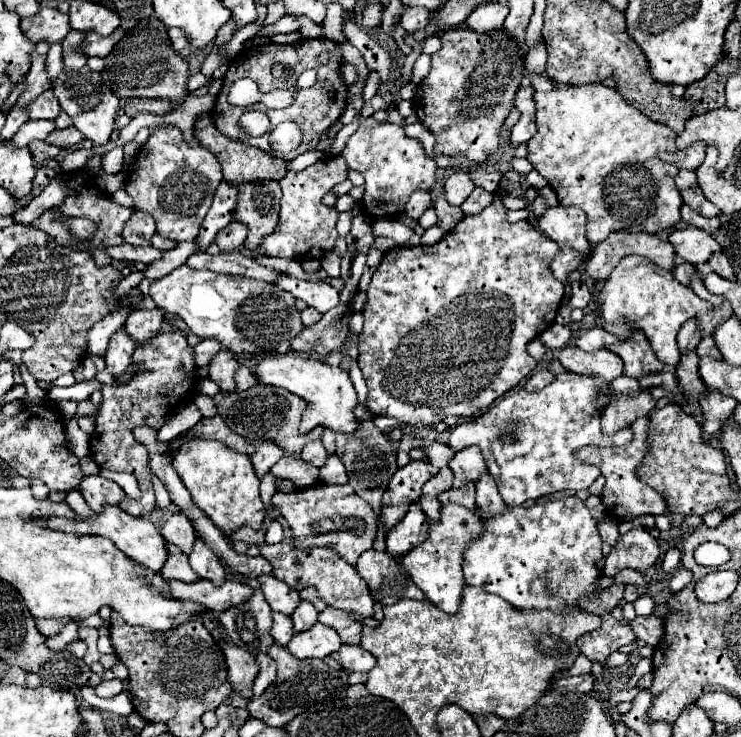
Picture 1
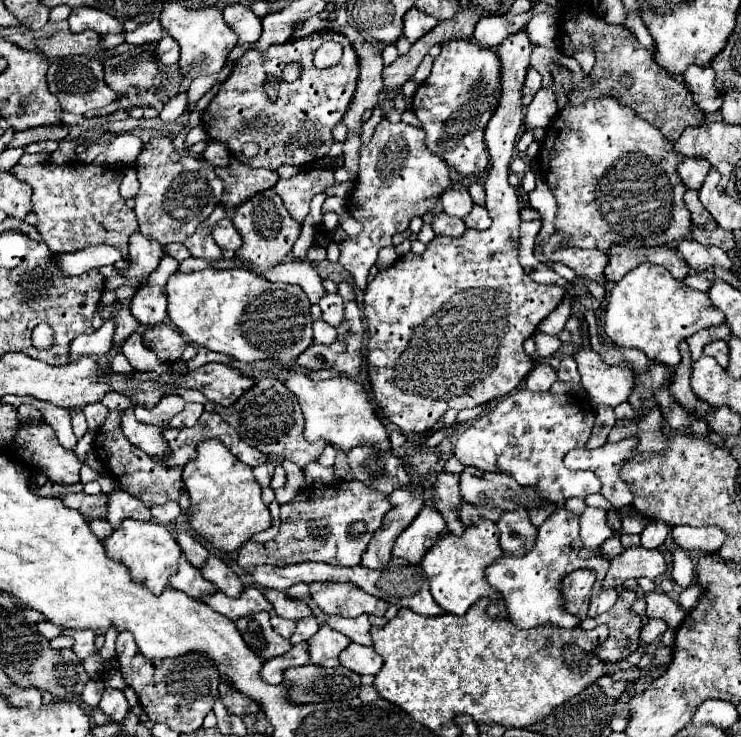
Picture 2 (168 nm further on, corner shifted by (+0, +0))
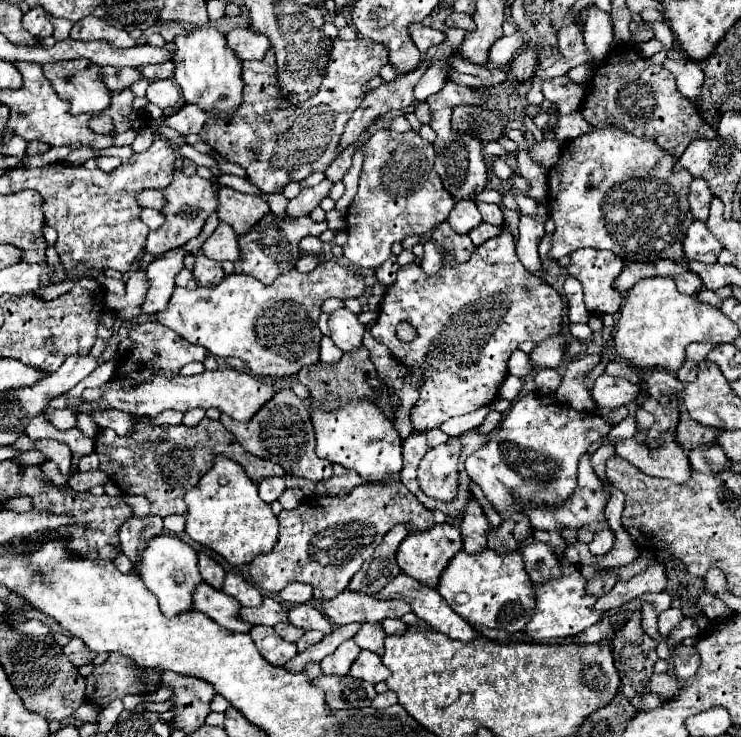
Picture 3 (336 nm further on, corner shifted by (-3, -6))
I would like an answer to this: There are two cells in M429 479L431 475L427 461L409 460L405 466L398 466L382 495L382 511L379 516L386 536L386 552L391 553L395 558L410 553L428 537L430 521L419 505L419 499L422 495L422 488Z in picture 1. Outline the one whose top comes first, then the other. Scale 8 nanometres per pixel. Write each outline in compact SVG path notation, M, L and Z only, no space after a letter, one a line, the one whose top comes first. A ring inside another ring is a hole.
M409 460L405 466L398 466L382 495L379 516L385 533L398 525L413 503L419 502L422 488L429 479L431 475L427 461Z
M419 502L413 503L398 525L385 533L386 552L400 558L410 553L428 537L430 521Z

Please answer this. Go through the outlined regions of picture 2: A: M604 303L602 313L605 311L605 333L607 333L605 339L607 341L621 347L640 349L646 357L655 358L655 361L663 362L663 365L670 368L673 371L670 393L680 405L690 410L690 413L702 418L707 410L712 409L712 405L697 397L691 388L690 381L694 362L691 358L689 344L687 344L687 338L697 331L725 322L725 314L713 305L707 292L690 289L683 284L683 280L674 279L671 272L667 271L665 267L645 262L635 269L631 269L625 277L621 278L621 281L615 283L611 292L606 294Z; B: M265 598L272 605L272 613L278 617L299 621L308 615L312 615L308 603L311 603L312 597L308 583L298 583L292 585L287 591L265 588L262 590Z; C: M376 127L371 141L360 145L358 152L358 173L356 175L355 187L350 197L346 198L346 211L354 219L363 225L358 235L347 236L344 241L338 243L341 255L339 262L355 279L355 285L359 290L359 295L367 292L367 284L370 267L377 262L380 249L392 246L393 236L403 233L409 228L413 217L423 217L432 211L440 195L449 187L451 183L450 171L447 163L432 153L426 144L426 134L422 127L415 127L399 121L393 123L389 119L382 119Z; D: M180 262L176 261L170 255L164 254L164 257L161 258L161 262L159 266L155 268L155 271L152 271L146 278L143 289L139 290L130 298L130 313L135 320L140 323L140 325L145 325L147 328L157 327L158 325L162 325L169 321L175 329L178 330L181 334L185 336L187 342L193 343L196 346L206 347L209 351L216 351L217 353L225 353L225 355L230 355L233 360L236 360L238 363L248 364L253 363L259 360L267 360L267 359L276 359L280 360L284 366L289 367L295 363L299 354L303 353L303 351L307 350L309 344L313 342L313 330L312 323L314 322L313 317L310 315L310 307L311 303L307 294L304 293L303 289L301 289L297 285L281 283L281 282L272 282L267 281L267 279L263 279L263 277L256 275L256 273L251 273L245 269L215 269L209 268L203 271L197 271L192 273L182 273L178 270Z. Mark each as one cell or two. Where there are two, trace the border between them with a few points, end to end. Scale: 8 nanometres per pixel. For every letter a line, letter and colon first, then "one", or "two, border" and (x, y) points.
A: two, border (686, 340), (684, 339), (678, 344), (680, 361), (672, 370)
B: two, border (284, 592), (294, 598), (303, 600), (307, 604)
C: one
D: two, border (178, 270), (175, 270), (163, 285), (163, 294), (167, 301), (167, 320)

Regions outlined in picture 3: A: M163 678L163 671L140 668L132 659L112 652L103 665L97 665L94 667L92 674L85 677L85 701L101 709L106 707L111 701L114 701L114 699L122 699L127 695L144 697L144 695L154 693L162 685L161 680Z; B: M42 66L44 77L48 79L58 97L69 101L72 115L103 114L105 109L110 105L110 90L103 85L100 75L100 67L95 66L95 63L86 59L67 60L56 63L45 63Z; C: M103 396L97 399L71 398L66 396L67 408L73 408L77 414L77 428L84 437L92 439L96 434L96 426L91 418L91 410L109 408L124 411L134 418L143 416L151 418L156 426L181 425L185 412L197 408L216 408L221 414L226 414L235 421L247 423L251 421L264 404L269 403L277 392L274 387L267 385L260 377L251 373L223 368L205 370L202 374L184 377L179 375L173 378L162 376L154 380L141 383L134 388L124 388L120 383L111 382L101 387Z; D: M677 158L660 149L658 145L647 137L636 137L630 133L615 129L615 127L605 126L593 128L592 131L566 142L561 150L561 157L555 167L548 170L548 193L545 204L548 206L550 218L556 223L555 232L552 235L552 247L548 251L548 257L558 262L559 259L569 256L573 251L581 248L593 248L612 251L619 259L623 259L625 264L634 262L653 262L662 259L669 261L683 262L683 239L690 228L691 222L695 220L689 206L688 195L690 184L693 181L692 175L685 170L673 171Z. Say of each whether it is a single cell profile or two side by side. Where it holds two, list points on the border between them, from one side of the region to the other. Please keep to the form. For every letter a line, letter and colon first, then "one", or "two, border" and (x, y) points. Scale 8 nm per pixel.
A: one
B: one
C: two, border (184, 412), (167, 409), (151, 418)
D: one

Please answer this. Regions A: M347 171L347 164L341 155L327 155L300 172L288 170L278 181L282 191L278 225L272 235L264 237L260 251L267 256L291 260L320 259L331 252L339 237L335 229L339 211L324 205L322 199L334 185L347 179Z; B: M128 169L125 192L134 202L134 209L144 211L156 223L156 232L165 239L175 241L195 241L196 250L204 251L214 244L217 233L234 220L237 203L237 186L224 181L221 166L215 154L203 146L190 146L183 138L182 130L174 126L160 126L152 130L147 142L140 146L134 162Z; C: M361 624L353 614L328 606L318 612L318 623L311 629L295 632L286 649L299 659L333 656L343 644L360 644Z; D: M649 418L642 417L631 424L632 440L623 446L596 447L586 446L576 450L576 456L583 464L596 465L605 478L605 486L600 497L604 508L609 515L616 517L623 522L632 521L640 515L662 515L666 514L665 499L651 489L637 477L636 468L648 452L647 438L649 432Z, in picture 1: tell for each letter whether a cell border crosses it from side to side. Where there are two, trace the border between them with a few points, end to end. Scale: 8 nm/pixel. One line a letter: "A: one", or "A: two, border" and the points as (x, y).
A: one
B: two, border (223, 180), (215, 189), (212, 203), (202, 220), (196, 237), (193, 239)
C: two, border (318, 622), (330, 626), (344, 643)
D: one

